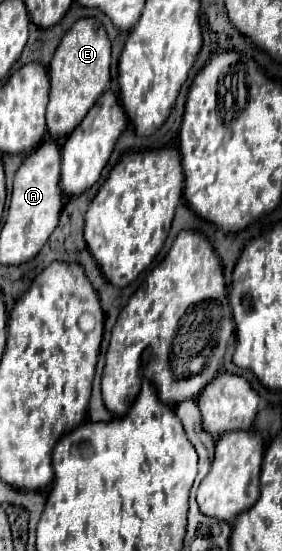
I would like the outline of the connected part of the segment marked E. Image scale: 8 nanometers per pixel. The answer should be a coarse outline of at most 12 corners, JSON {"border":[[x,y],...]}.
{"border":[[95,18],[71,26],[49,64],[51,138],[69,136],[109,84]]}

